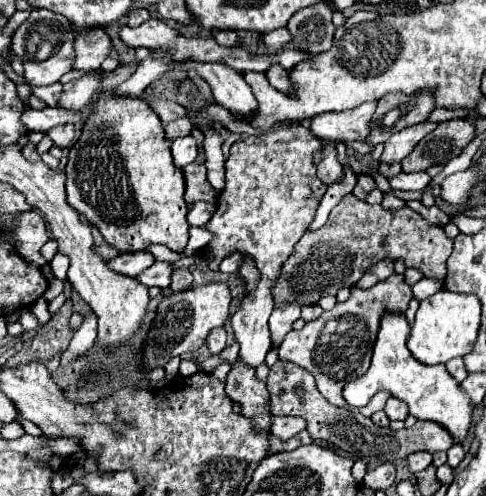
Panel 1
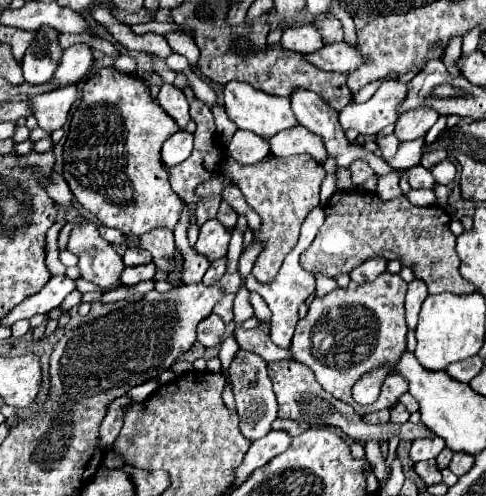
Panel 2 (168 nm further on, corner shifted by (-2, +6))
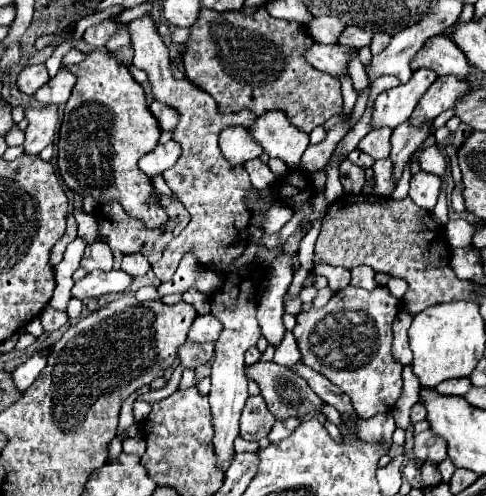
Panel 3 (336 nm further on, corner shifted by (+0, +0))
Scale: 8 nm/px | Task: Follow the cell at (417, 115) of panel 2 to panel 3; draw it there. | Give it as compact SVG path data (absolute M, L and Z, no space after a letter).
M442 76L436 78L436 82L426 90L426 94L420 98L418 106L414 108L414 114L410 116L410 126L422 126L422 122L434 120L440 112L454 106L454 102L468 90L468 82L458 80L456 76Z

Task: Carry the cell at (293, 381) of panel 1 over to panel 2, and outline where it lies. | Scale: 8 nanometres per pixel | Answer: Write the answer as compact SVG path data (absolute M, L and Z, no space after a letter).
M292 360L268 362L268 378L272 380L274 394L278 398L278 418L292 418L298 422L308 422L310 426L314 426L314 424L316 426L334 426L356 442L366 442L366 440L388 442L392 436L398 436L400 440L416 440L420 436L434 436L432 432L428 432L428 428L424 424L412 424L412 422L406 422L400 426L394 426L392 422L366 424L362 420L362 416L350 404L336 400L332 394L324 392L324 388L320 388L318 380L314 378L314 372L300 362L292 362Z

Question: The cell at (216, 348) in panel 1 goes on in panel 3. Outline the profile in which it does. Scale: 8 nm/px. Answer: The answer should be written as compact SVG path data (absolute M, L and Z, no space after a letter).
M204 314L204 316L198 316L190 326L188 340L196 344L208 344L208 342L214 344L220 332L222 332L222 324L212 314Z

